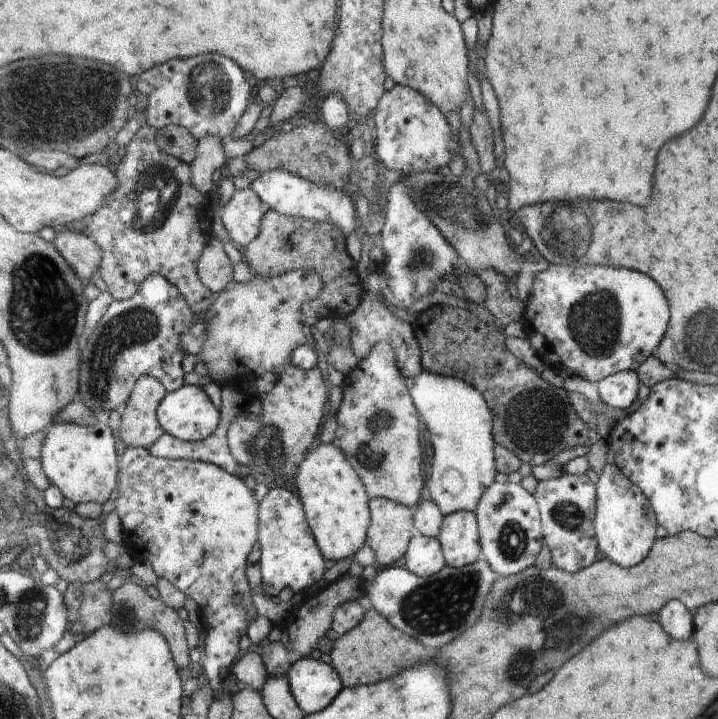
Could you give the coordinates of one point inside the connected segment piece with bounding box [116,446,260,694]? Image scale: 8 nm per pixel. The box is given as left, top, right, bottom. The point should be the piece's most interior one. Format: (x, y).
(196, 524)

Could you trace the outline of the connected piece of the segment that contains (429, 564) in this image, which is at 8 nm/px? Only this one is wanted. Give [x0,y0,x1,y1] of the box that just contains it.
[405,534,446,577]

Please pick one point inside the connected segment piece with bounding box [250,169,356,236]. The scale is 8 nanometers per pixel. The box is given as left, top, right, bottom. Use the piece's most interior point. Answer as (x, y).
(284, 192)

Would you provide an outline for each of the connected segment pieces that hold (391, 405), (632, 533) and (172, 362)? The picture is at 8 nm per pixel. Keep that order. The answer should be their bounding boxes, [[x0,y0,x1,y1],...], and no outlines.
[[334,342,422,508],[593,463,657,568],[80,274,192,418]]

